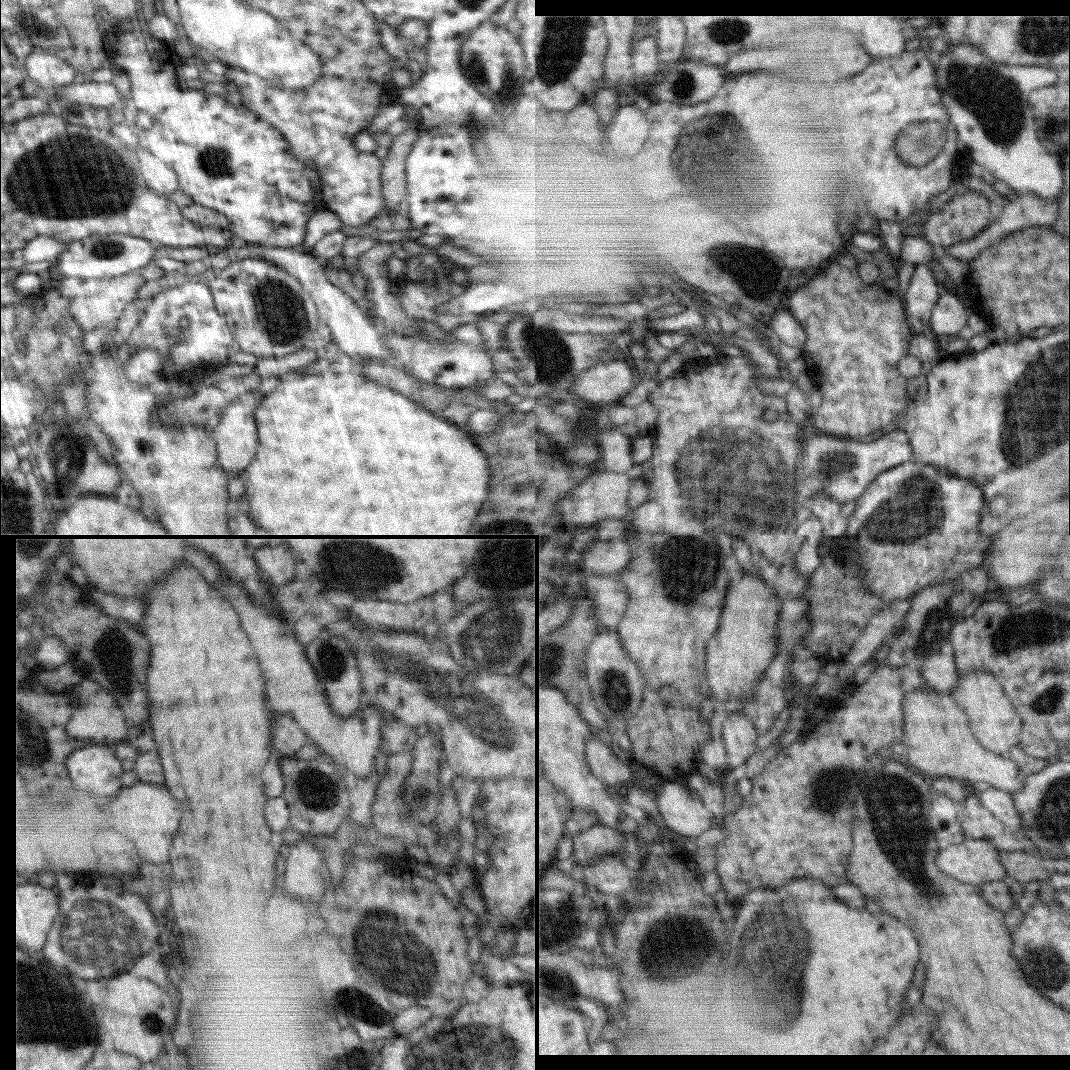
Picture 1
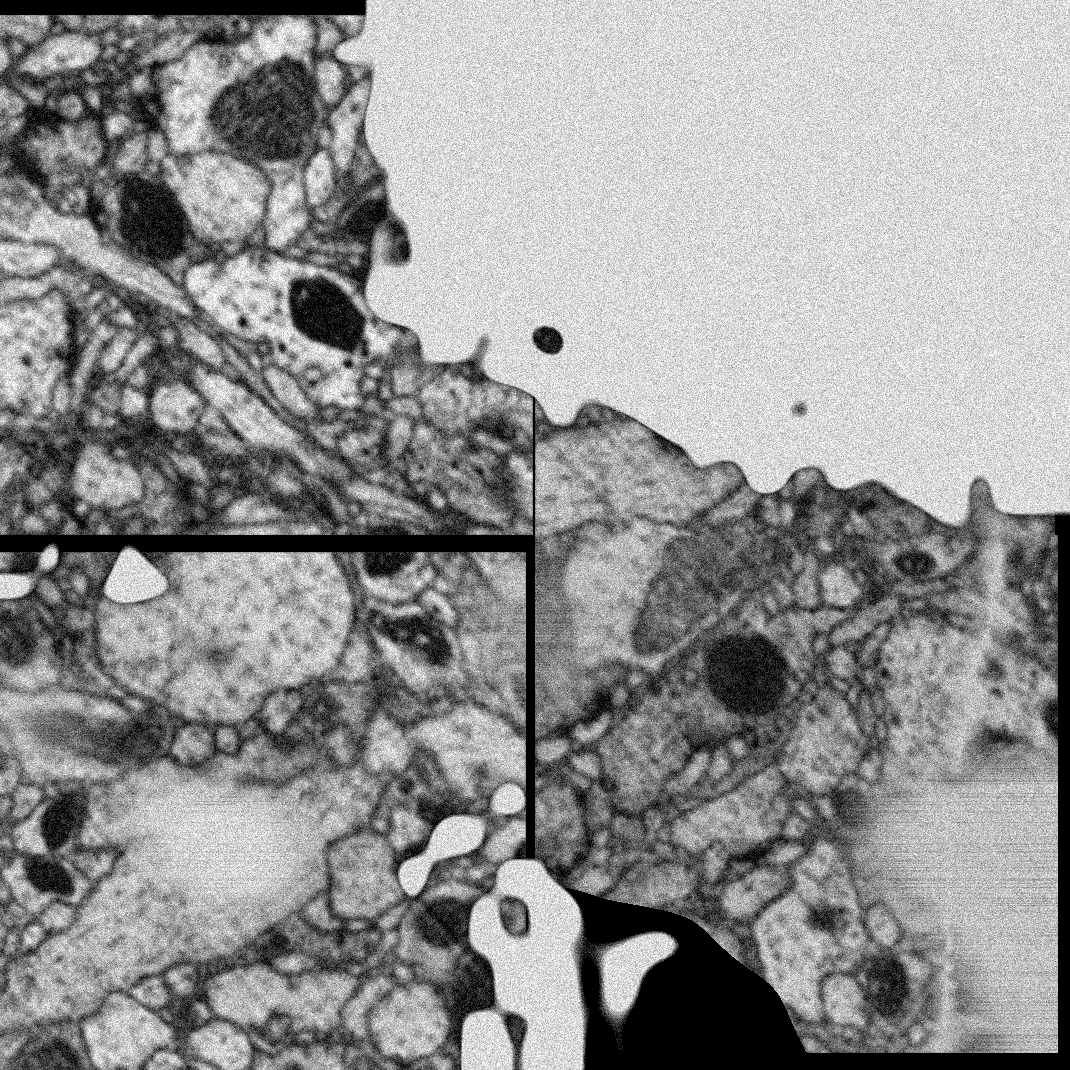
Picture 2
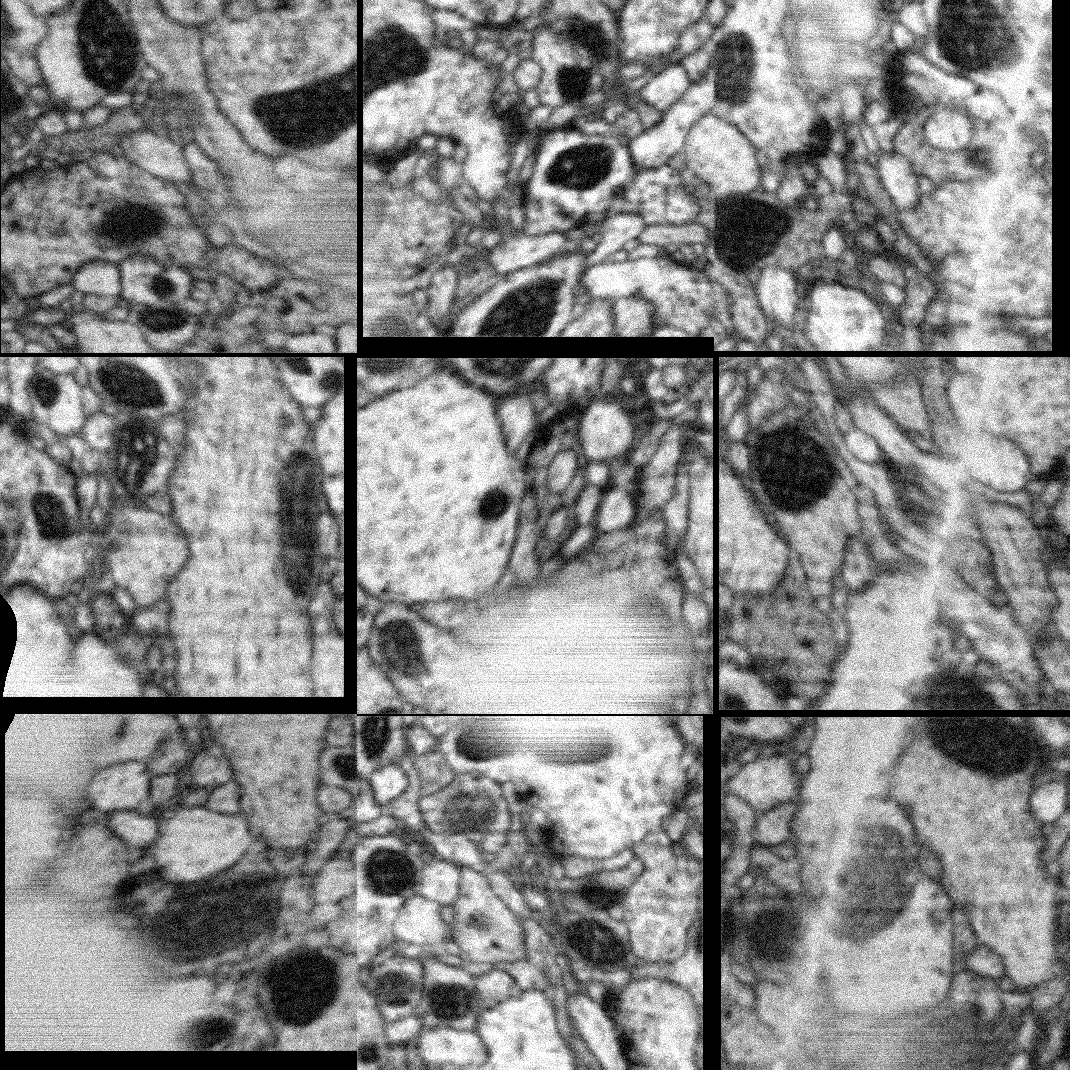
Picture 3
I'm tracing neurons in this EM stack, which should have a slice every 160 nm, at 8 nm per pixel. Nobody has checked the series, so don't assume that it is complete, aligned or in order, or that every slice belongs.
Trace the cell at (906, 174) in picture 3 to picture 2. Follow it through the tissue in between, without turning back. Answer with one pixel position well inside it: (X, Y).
(69, 51)

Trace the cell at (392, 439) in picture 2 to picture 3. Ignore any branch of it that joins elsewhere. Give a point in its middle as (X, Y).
(440, 290)

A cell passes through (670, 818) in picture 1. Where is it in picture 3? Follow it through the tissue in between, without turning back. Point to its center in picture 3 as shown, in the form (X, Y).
(763, 785)

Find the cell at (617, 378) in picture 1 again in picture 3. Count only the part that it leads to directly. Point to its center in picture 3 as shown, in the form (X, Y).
(631, 315)

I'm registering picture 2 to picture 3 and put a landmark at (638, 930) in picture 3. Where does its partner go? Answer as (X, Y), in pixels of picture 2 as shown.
(835, 767)

